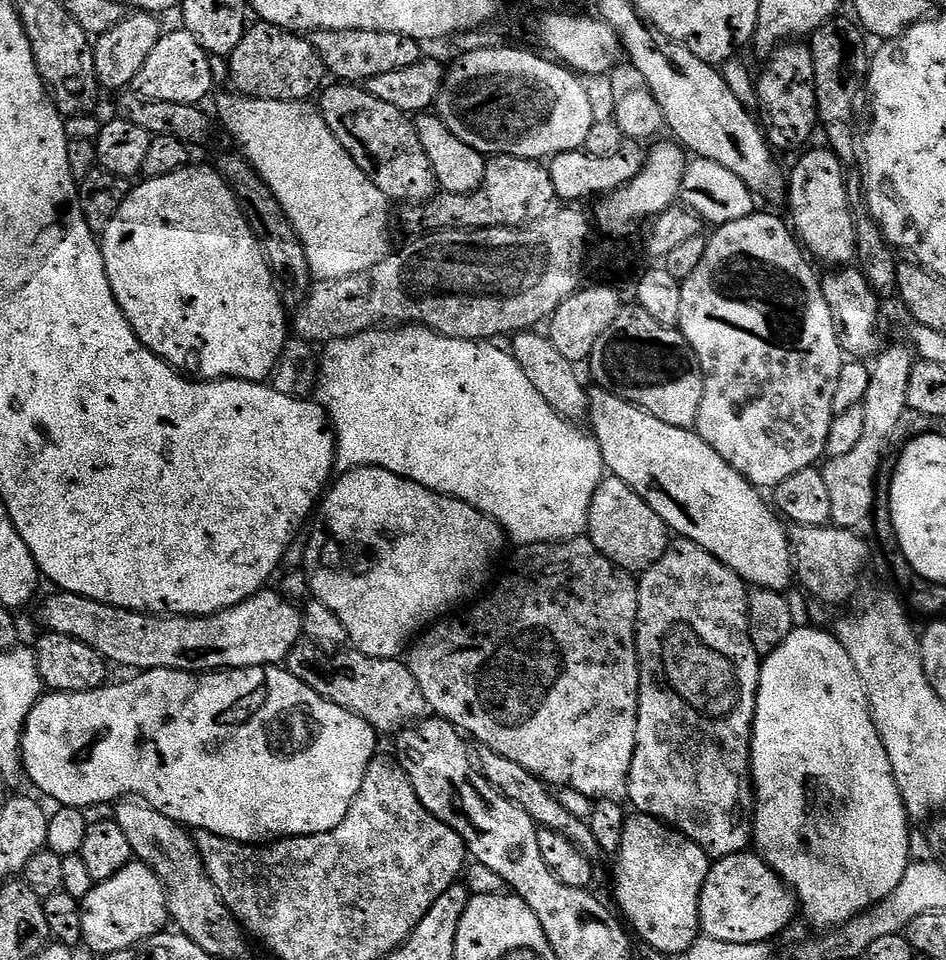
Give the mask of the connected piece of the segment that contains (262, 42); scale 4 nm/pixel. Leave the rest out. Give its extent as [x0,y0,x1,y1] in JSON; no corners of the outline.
[230,22,326,102]

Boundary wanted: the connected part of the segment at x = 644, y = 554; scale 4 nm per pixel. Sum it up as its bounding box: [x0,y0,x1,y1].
[587,475,670,566]

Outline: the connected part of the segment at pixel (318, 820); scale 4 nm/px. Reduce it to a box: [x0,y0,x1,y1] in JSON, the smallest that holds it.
[22,666,378,846]

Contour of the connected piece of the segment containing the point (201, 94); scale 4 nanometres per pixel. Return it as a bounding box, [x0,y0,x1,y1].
[133,28,214,104]

